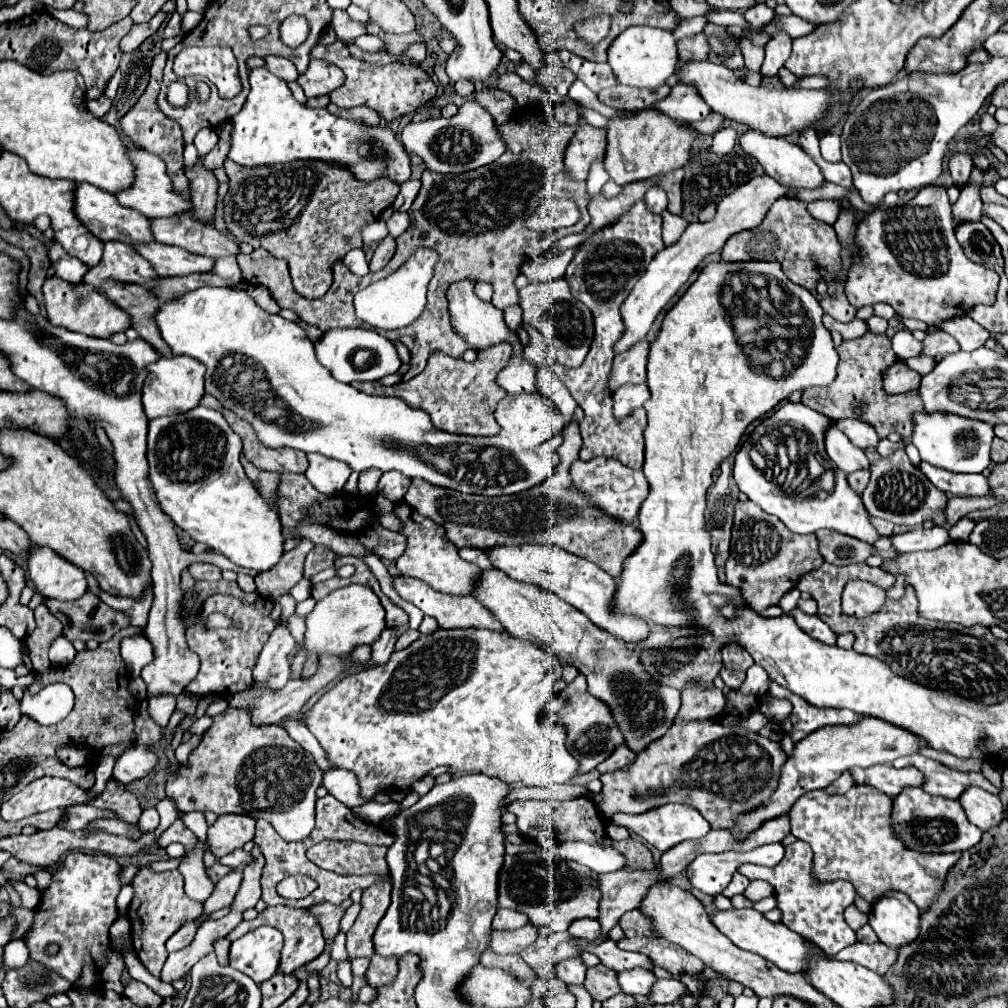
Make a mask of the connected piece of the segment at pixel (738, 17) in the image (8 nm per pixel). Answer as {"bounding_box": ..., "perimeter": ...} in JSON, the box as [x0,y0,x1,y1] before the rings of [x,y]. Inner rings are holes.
{"bounding_box":[707,10,751,30],"perimeter":[[[713,10],[709,12],[707,16],[707,22],[713,22],[713,24],[723,24],[723,26],[737,26],[741,30],[751,30],[749,22],[743,18],[741,12],[735,12],[735,10]]]}

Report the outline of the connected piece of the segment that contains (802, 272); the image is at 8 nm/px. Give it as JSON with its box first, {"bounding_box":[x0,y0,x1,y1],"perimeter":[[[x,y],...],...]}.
{"bounding_box":[721,198,841,290],"perimeter":[[[779,198],[763,222],[757,228],[733,234],[721,252],[723,260],[777,260],[791,282],[815,290],[823,278],[823,270],[837,276],[841,272],[841,246],[831,224],[813,218],[807,210],[807,202],[799,198]]]}

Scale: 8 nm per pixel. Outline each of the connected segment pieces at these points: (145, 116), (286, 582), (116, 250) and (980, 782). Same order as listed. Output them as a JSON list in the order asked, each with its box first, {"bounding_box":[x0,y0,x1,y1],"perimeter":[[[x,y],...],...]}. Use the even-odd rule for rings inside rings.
[{"bounding_box":[119,52,191,198],"perimeter":[[[159,52],[153,62],[151,62],[151,68],[149,68],[149,86],[147,90],[143,92],[143,96],[137,100],[137,104],[119,120],[119,126],[121,126],[121,132],[131,138],[131,142],[155,156],[159,156],[165,164],[167,164],[167,174],[177,190],[179,196],[183,198],[191,198],[191,186],[189,186],[189,180],[185,176],[185,170],[183,170],[183,136],[181,136],[181,128],[175,120],[171,120],[169,116],[165,116],[161,112],[161,108],[157,106],[157,94],[159,94],[159,88],[161,88],[161,76],[163,76],[163,68],[165,68],[165,58],[167,54],[165,52]]]},{"bounding_box":[255,538,313,600],"perimeter":[[[299,538],[297,546],[289,554],[283,554],[277,566],[273,566],[269,572],[261,572],[255,576],[257,590],[263,594],[263,598],[275,600],[277,596],[289,592],[303,578],[303,560],[311,548],[313,542]]]},{"bounding_box":[77,242,159,290],"perimeter":[[[103,242],[103,244],[105,244],[103,258],[97,266],[90,268],[83,276],[83,282],[77,284],[77,286],[83,286],[83,290],[99,288],[101,282],[107,278],[113,278],[117,282],[133,282],[133,284],[143,284],[143,282],[151,282],[151,278],[159,278],[151,268],[151,264],[143,256],[139,256],[129,244],[123,244],[123,242]]]},{"bounding_box":[909,754,999,798],"perimeter":[[[915,754],[909,758],[911,766],[915,766],[925,782],[921,784],[921,790],[929,794],[939,794],[945,798],[959,798],[959,794],[967,786],[981,786],[983,790],[989,790],[991,794],[999,794],[999,788],[995,788],[983,774],[979,772],[959,772],[943,766],[941,762],[935,762],[931,758],[925,758],[921,754]]]}]

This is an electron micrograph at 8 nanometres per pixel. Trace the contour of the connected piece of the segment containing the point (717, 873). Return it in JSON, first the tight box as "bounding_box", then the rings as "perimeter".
{"bounding_box":[687,854,743,896],"perimeter":[[[699,854],[687,866],[687,878],[693,888],[715,896],[721,894],[723,888],[731,882],[731,876],[739,864],[743,862],[737,862],[737,858],[719,858],[719,854]]]}

